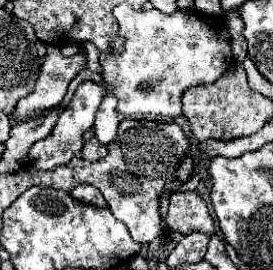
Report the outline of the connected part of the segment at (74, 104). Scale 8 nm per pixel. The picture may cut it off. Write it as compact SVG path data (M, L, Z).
M92 80L82 82L82 84L76 88L74 98L72 98L72 102L68 104L68 108L60 114L54 130L52 130L42 142L36 142L36 144L30 148L30 152L28 152L30 162L36 164L36 168L52 170L52 168L58 168L58 166L66 164L68 160L72 160L72 158L82 150L84 132L86 132L88 128L92 128L92 124L94 124L94 114L96 114L100 102L102 102L102 96L106 96L106 94L108 94L108 92L106 92L100 84L96 84L96 82L92 82Z

